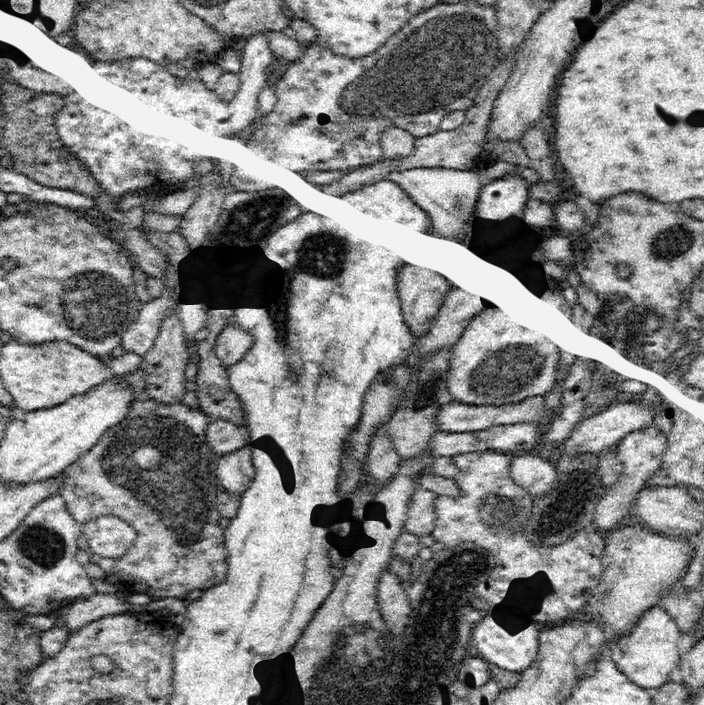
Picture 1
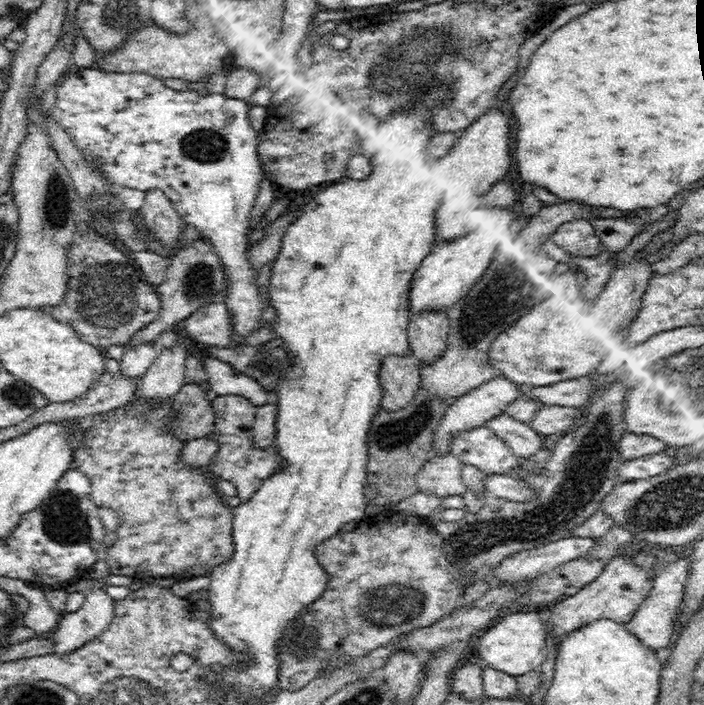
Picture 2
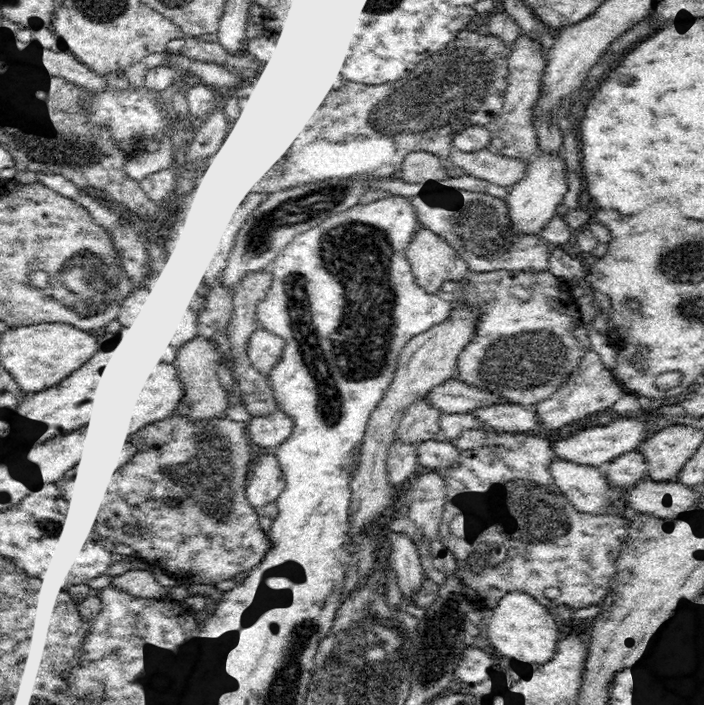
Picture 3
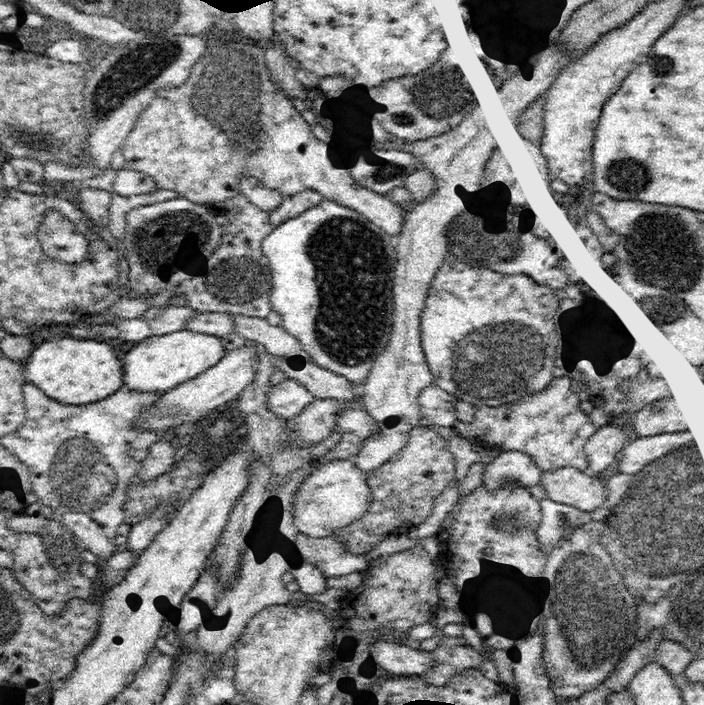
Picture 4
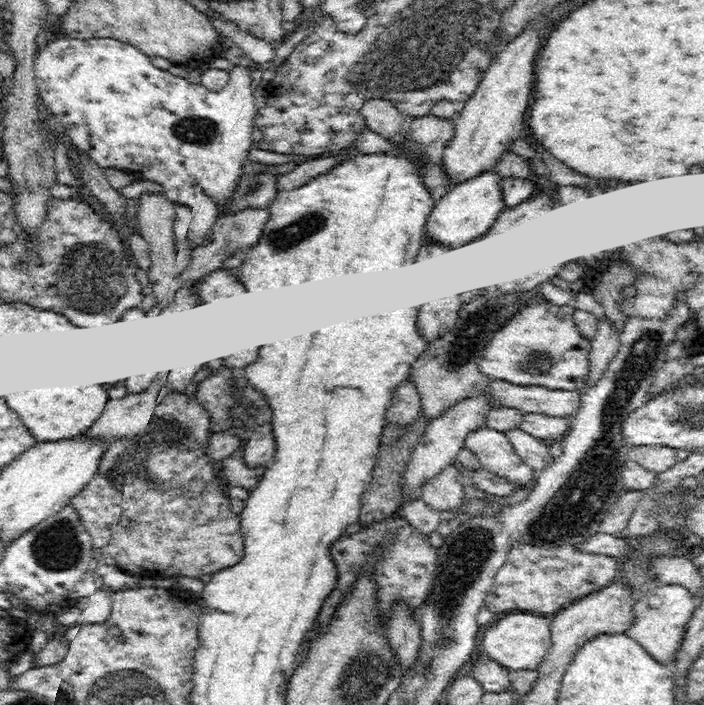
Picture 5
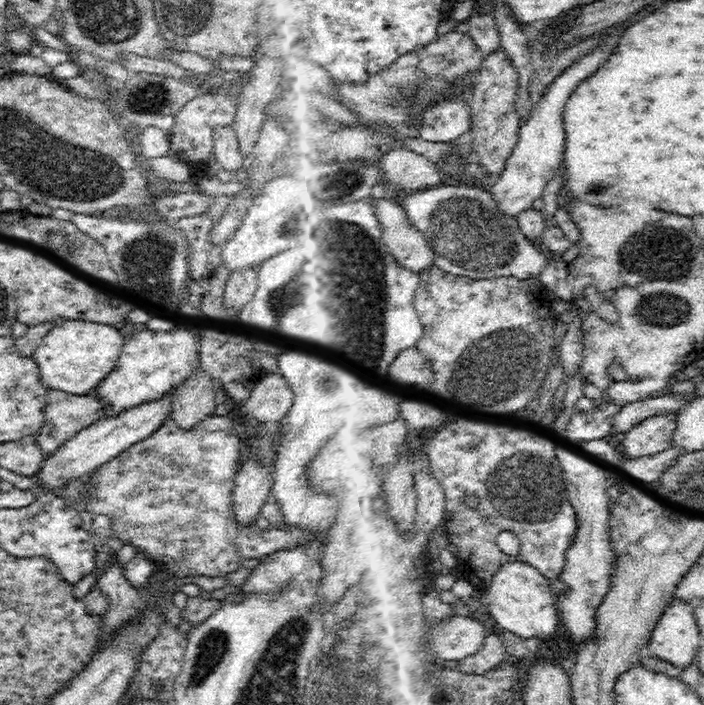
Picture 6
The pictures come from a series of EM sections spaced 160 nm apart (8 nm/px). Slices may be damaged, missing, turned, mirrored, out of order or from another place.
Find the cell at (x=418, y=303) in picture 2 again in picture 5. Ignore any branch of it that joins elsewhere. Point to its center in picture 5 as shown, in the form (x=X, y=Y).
(x=469, y=212)

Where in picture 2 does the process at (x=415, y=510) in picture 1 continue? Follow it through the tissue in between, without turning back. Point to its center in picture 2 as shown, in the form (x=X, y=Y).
(x=441, y=475)

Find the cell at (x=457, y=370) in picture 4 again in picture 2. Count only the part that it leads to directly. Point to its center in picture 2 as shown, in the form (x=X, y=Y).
(x=552, y=343)

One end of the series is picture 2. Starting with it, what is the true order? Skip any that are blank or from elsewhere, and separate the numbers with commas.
2, 5, 1, 3, 6, 4

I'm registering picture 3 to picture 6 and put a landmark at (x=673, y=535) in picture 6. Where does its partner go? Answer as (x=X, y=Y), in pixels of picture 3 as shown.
(x=683, y=563)

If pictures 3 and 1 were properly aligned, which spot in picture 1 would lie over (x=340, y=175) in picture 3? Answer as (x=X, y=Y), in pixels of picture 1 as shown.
(x=324, y=158)

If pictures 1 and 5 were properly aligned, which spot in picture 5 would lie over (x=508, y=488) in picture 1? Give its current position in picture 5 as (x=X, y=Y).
(x=527, y=476)

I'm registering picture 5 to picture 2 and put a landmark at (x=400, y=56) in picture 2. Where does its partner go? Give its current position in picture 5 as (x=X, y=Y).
(x=405, y=32)

